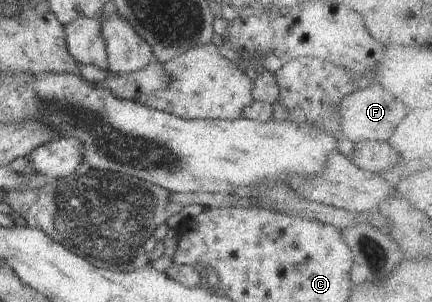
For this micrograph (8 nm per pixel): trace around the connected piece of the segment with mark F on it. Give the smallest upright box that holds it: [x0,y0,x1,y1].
[339,82,408,144]

